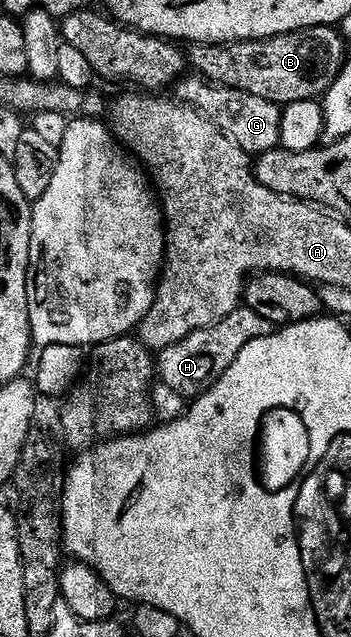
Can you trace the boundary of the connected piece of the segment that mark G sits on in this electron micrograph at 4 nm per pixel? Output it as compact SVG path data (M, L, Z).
M188 76L177 83L174 92L184 105L195 107L224 134L235 140L249 155L259 156L280 146L283 109L276 102L263 100L245 90L226 88L199 76Z

